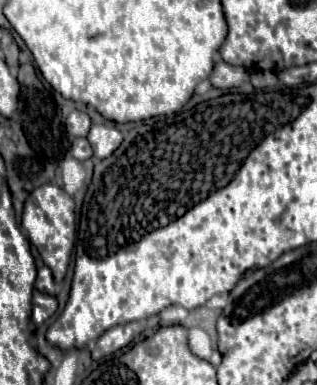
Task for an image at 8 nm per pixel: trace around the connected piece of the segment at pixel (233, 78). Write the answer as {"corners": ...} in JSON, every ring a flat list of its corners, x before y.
{"corners":[[217,62,211,74,211,84,215,88,237,88,247,82,247,70,241,66,231,66,227,62]]}

